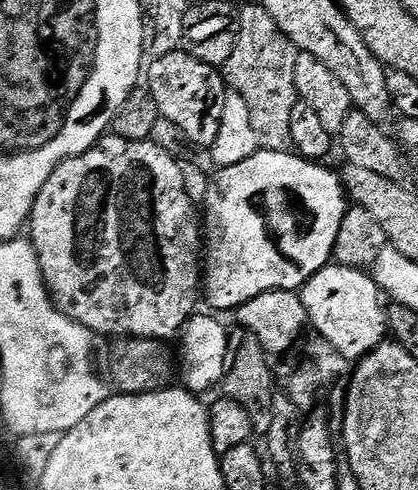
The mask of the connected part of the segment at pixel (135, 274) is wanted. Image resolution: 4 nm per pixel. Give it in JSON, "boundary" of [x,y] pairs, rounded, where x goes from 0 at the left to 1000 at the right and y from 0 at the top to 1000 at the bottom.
{"boundary":[[[254,273],[232,286],[232,296],[182,316],[175,324],[153,324],[112,361],[112,378],[103,378],[89,396],[79,431],[69,439],[65,480],[74,490],[98,561],[108,569],[108,588],[127,606],[127,616],[160,647],[177,651],[189,663],[222,678],[225,686],[306,688],[311,692],[392,692],[411,694],[443,665],[455,643],[464,641],[476,614],[476,588],[486,567],[486,455],[476,445],[474,424],[447,398],[440,384],[440,353],[435,335],[409,320],[380,296],[361,288],[304,288],[282,276]]]}

